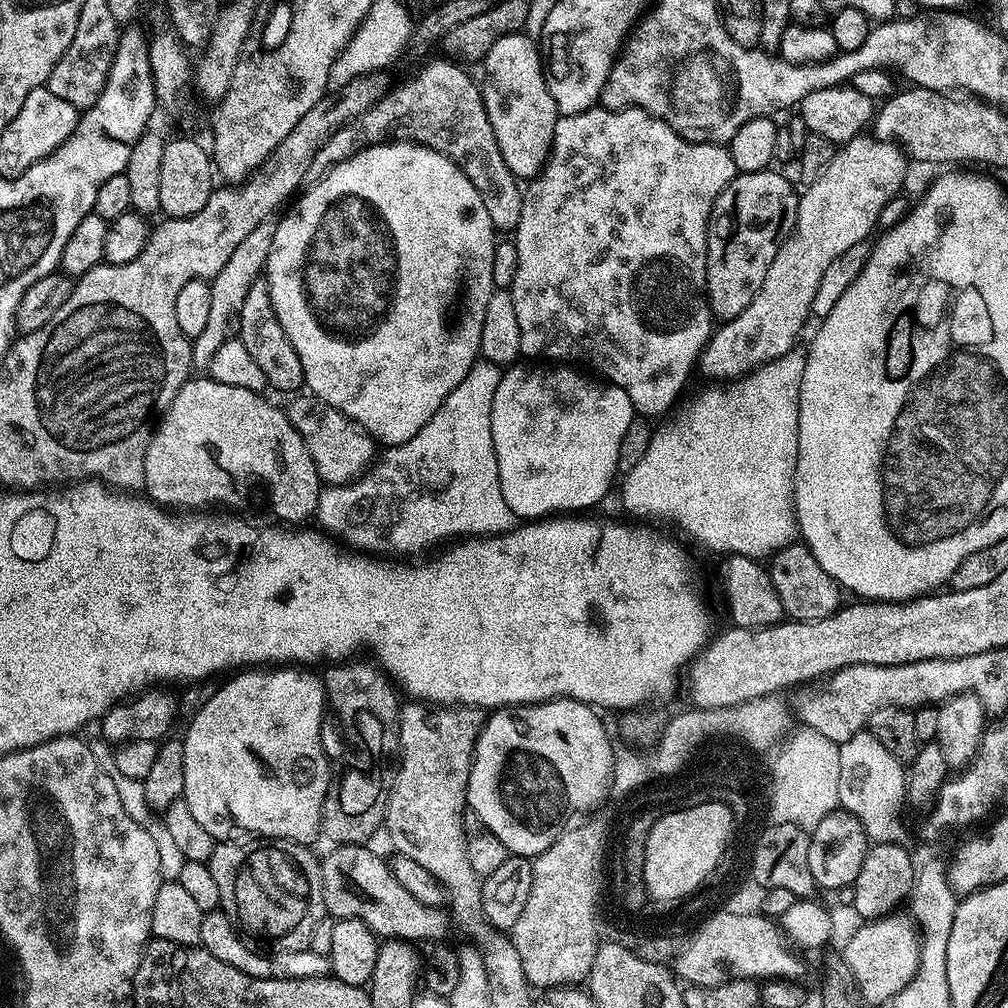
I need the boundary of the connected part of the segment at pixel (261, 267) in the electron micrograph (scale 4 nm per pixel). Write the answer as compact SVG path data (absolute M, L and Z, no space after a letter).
M265 222L259 224L246 238L234 249L234 254L230 254L226 266L218 270L218 274L210 281L210 311L206 321L206 327L202 329L202 334L192 341L192 366L196 370L207 369L208 364L218 354L218 348L222 342L233 339L237 335L240 327L240 315L242 314L242 302L246 302L246 294L254 282L261 279L265 271L270 246L274 238L275 223Z

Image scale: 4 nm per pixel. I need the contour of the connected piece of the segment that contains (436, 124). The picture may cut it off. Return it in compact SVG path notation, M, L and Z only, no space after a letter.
M429 59L409 80L401 82L397 88L392 88L388 93L381 95L375 104L371 104L365 112L358 114L349 124L343 124L314 154L314 162L310 162L310 170L306 170L308 184L317 184L336 164L346 162L354 154L362 150L372 148L375 144L387 144L389 142L411 142L421 144L454 162L474 182L474 190L482 194L482 203L486 206L486 214L490 214L490 222L501 233L511 233L518 226L522 218L522 202L524 194L521 181L506 166L502 158L502 150L498 150L498 138L494 138L494 126L490 126L490 118L486 114L482 88L476 84L456 64L448 60Z

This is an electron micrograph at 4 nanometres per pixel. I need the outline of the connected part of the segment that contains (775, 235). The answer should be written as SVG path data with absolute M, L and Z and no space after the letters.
M741 172L718 194L708 220L706 250L706 289L713 317L733 320L762 290L766 270L778 254L784 241L796 226L796 211L800 205L798 192L780 172Z

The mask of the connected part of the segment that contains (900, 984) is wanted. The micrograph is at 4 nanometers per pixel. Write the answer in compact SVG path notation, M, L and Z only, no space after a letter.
M888 913L876 920L861 923L842 949L845 962L852 965L861 999L869 1007L893 1001L917 973L920 962L920 930L911 915L908 917L902 913Z

